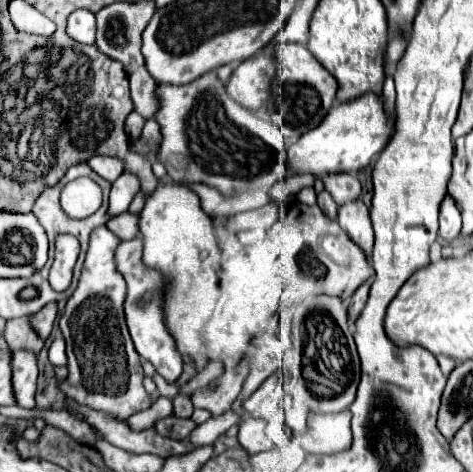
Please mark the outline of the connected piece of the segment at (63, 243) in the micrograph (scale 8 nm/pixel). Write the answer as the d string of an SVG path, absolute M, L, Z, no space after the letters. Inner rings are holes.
M69 233L57 235L55 257L49 271L49 283L55 291L64 291L70 286L77 257L79 257L77 237Z

